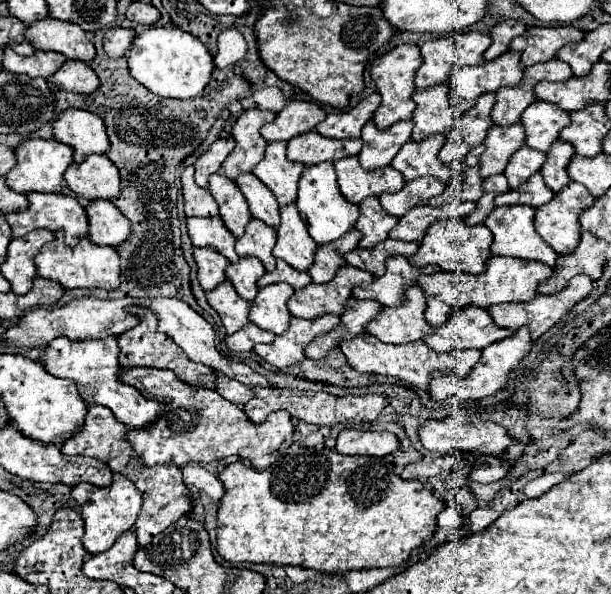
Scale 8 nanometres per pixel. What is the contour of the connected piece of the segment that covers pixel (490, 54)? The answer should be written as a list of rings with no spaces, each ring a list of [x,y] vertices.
[[[506,19],[506,21],[494,25],[492,31],[490,31],[492,45],[486,49],[484,59],[496,59],[496,57],[500,57],[502,53],[506,53],[510,41],[512,41],[514,37],[522,35],[524,31],[526,31],[526,25],[520,23],[520,21],[516,21],[516,19]]]

